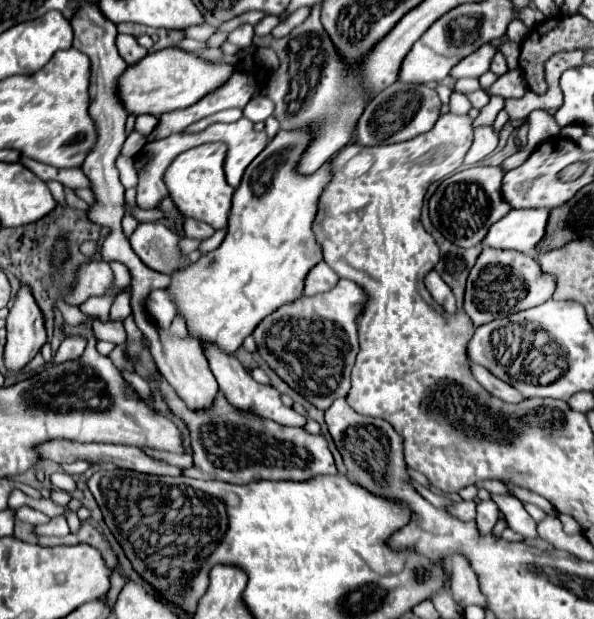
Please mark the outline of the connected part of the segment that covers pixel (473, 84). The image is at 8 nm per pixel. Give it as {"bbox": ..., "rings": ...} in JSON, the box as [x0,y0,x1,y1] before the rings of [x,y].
{"bbox":[455,78,480,94],"rings":[[[461,78],[455,84],[455,90],[462,94],[467,94],[480,89],[479,80],[476,78]]]}

